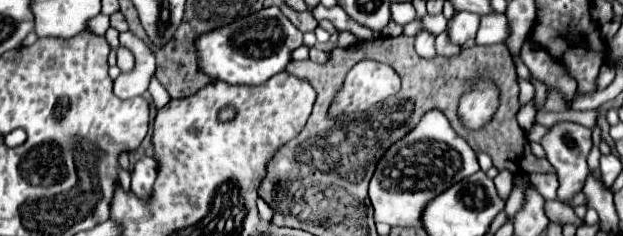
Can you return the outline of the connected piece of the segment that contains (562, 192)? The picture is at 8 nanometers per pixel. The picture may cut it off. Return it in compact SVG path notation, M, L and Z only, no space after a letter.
M556 123L548 135L544 135L544 139L540 141L548 161L552 163L552 167L556 169L560 187L558 187L558 199L568 203L578 191L582 191L584 181L588 177L588 165L586 165L586 157L592 149L592 129L578 125L578 123Z

